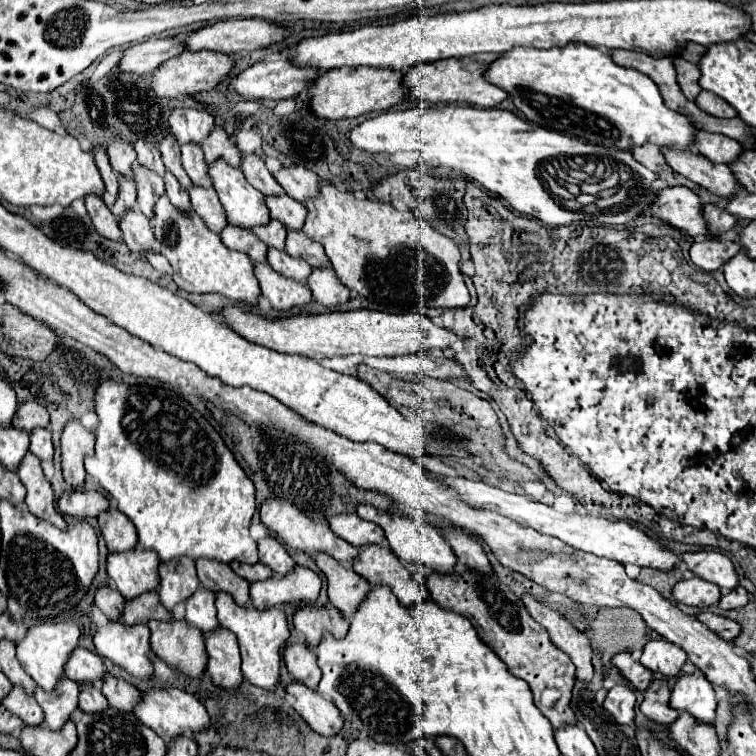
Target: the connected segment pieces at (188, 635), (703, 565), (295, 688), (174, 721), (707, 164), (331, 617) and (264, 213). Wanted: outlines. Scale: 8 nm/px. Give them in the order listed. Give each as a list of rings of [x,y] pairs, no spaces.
[[[183,620],[149,622],[151,650],[167,666],[179,670],[187,678],[199,680],[207,670],[205,640],[199,630],[193,630]]]
[[[699,550],[699,552],[685,552],[681,554],[681,562],[701,580],[717,584],[721,590],[733,590],[737,586],[737,574],[733,562],[715,550]]]
[[[291,682],[287,686],[287,692],[297,698],[295,702],[295,712],[305,718],[305,722],[321,736],[337,736],[343,728],[343,718],[341,712],[325,700],[321,694],[315,690],[309,690],[307,686],[301,686],[299,682]]]
[[[175,686],[145,692],[141,698],[141,706],[137,706],[137,712],[133,712],[133,714],[139,718],[139,722],[143,722],[147,728],[151,728],[155,734],[165,738],[167,742],[171,742],[177,736],[183,736],[187,732],[209,730],[209,726],[211,726],[211,720],[209,720],[205,706],[193,694],[179,690]]]
[[[661,150],[661,152],[675,172],[679,172],[681,176],[693,180],[695,184],[707,188],[717,196],[727,198],[741,190],[741,184],[737,182],[727,164],[715,164],[703,154],[697,154],[695,150],[685,150],[685,154],[681,154],[681,150]]]
[[[327,604],[325,608],[303,606],[295,612],[293,624],[295,630],[303,634],[303,640],[309,648],[315,648],[325,632],[329,632],[333,638],[343,638],[349,630],[349,622],[341,618],[339,610],[335,610],[331,604]]]
[[[217,162],[217,166],[209,166],[209,174],[229,224],[251,230],[271,222],[265,196],[245,180],[241,170],[225,166],[225,162]]]

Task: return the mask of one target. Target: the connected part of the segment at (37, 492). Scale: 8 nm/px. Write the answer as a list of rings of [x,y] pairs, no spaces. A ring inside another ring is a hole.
[[[31,452],[23,458],[21,466],[17,468],[17,474],[19,474],[23,486],[27,488],[25,504],[27,504],[29,512],[41,520],[51,522],[53,526],[57,526],[61,530],[67,530],[67,522],[55,510],[55,496],[53,496],[51,484],[45,478],[39,460]]]

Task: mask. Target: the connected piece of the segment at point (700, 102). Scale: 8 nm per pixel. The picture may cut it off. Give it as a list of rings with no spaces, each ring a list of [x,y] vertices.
[[[701,90],[701,92],[699,92],[695,104],[697,104],[703,112],[707,112],[707,114],[711,114],[711,116],[717,116],[717,118],[735,118],[735,116],[737,116],[737,112],[733,110],[733,106],[729,106],[723,98],[719,98],[717,94],[707,92],[707,90]]]

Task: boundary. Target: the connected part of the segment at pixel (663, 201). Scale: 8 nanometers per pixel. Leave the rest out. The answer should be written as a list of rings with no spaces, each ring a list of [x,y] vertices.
[[[683,186],[663,188],[657,192],[653,204],[647,208],[653,218],[667,222],[687,236],[705,234],[705,220],[701,218],[699,196]]]

